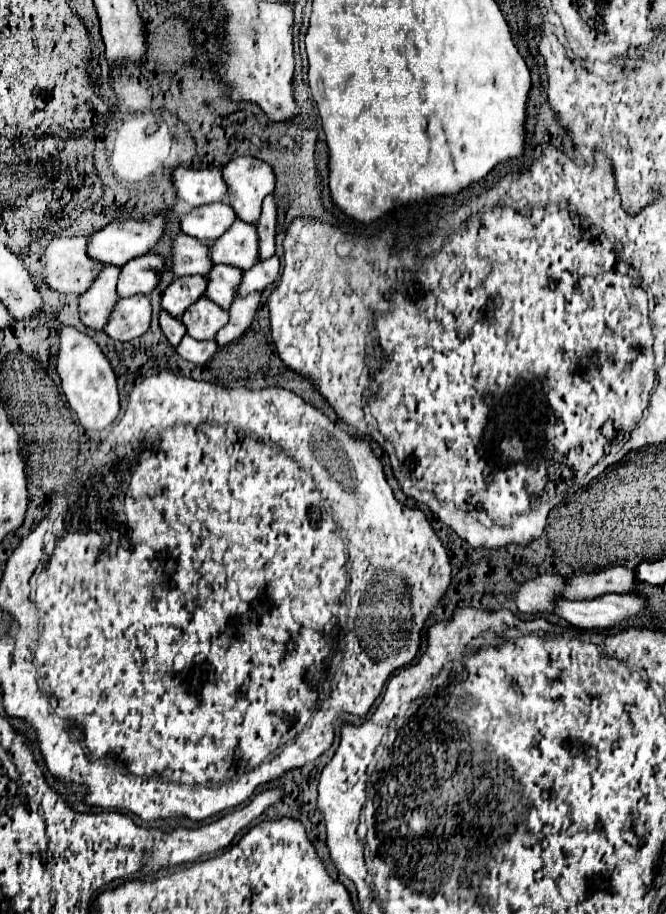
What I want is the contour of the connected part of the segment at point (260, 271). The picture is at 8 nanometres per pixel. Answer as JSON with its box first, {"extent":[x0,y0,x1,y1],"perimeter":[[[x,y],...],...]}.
{"extent":[237,256,279,296],"perimeter":[[[279,256],[261,260],[251,270],[243,272],[243,282],[241,282],[237,294],[247,296],[251,292],[263,292],[267,286],[271,286],[275,282],[277,274],[279,274]]]}

